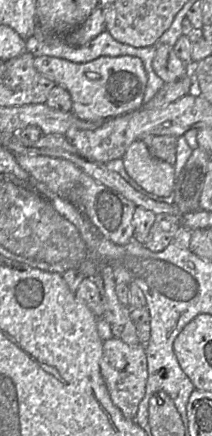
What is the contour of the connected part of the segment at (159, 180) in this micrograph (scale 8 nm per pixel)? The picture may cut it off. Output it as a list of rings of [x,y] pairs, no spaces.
[[[142,140],[134,141],[122,160],[127,174],[146,192],[159,197],[173,193],[177,177],[174,165],[154,158]]]

